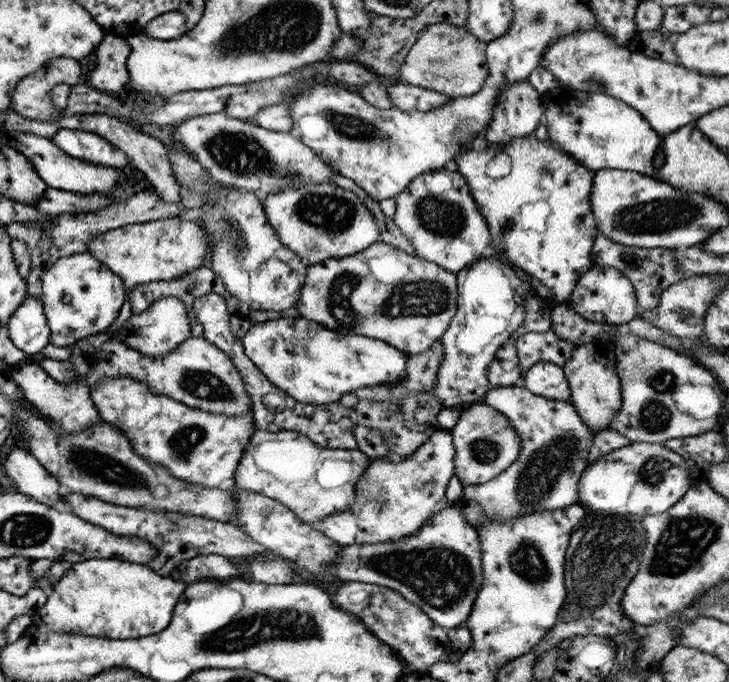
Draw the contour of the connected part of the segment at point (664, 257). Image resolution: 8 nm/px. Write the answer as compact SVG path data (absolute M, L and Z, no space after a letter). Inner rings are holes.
M601 234L595 236L593 245L591 245L591 266L592 267L610 267L621 272L631 283L633 287L636 301L642 310L652 310L659 302L660 292L685 278L685 274L681 274L673 262L673 250L662 248L639 248L631 246L623 246L621 244L609 241Z

